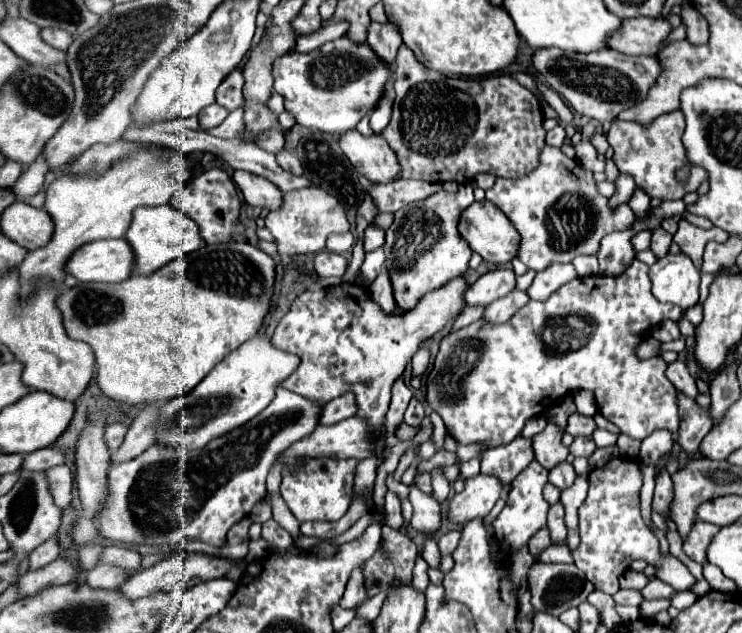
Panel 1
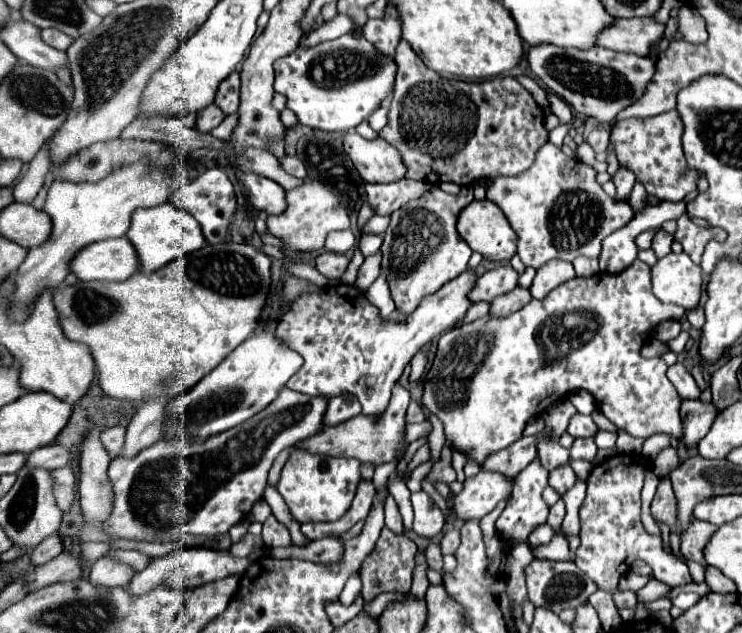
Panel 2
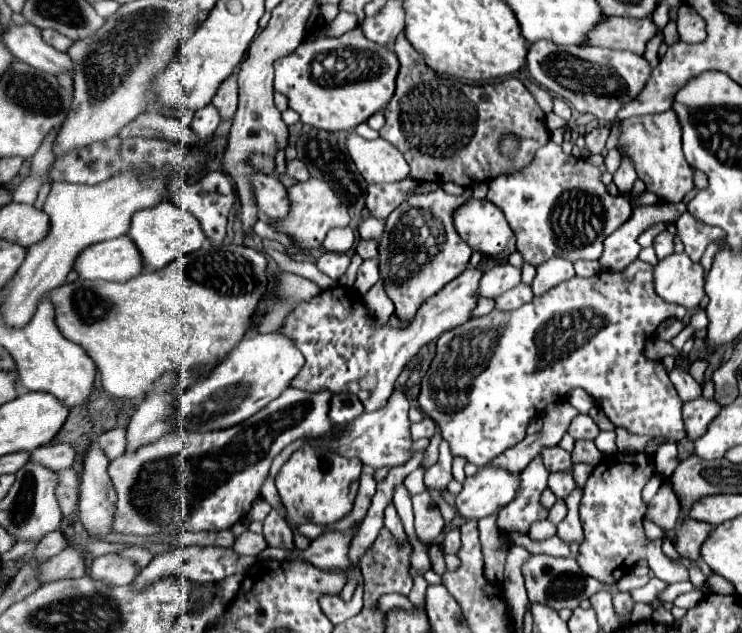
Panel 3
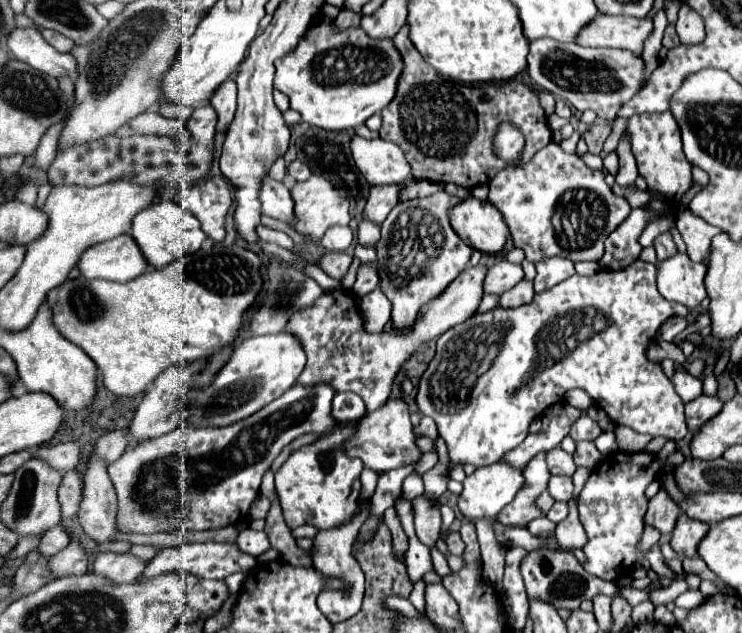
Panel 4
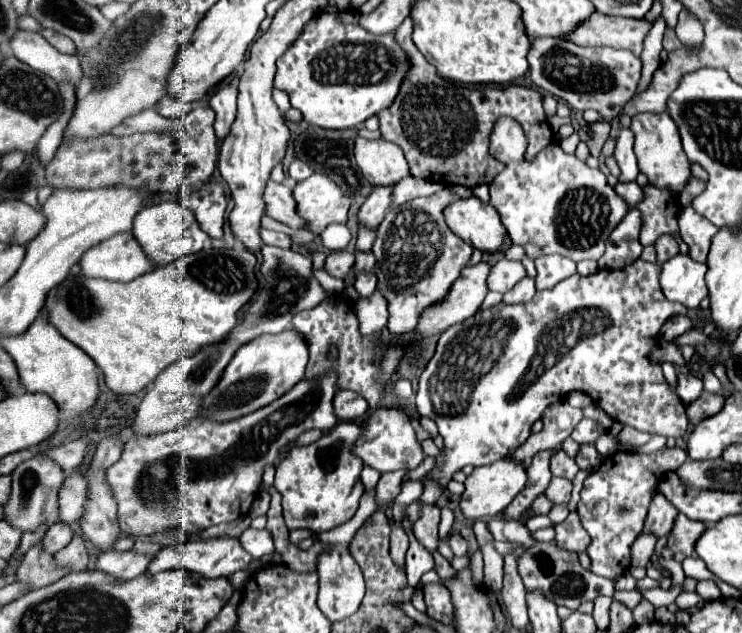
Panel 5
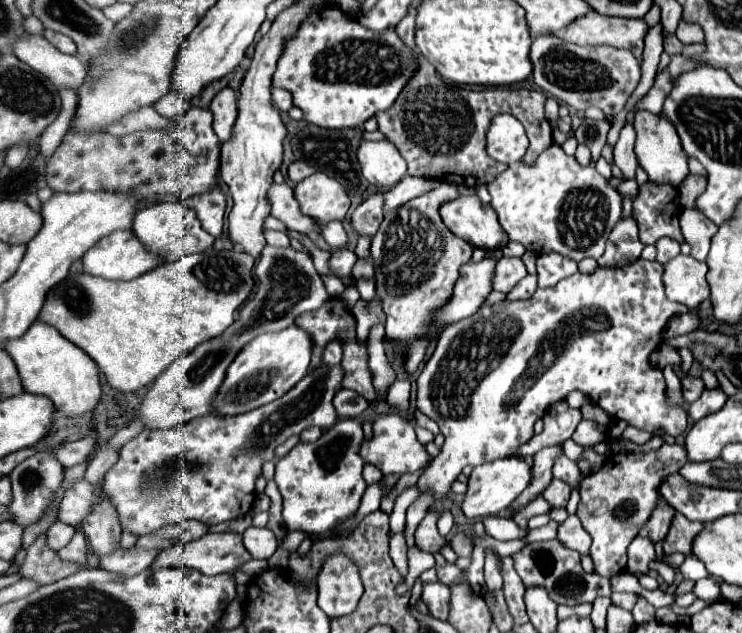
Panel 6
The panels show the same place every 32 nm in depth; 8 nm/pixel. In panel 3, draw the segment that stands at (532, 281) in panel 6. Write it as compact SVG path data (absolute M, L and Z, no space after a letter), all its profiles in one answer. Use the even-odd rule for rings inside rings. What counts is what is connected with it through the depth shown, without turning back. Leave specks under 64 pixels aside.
M518 284L516 288L504 292L502 296L496 298L496 308L498 310L516 310L522 304L528 304L532 300L532 286L530 284Z

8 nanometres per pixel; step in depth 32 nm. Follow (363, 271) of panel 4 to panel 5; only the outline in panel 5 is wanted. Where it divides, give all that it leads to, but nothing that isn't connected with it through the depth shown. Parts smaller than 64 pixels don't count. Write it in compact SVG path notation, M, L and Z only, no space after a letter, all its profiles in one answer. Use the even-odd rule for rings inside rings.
M360 274L360 276L356 276L354 288L358 290L358 294L362 298L370 298L376 292L376 276L374 274L364 274L364 276Z

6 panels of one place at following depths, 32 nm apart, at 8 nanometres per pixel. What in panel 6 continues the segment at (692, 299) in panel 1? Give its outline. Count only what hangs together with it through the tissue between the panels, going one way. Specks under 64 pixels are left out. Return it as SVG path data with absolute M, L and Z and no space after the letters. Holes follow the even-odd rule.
M678 254L668 264L664 264L664 286L668 300L686 304L690 310L698 308L710 298L710 288L706 280L708 266L692 256Z

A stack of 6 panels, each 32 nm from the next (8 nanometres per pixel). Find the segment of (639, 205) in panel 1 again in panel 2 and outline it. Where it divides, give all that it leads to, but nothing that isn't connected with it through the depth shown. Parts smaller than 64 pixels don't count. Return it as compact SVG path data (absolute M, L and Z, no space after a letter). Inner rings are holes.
M636 182L629 198L629 204L634 211L639 211L648 205L647 192L644 185Z

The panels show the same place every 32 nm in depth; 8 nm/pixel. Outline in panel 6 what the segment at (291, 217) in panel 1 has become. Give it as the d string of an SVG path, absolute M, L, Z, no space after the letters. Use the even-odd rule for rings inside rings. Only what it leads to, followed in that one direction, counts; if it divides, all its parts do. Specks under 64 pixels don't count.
M316 172L302 180L296 186L296 198L302 212L318 220L318 224L342 220L350 208L350 196L346 188L324 172Z

